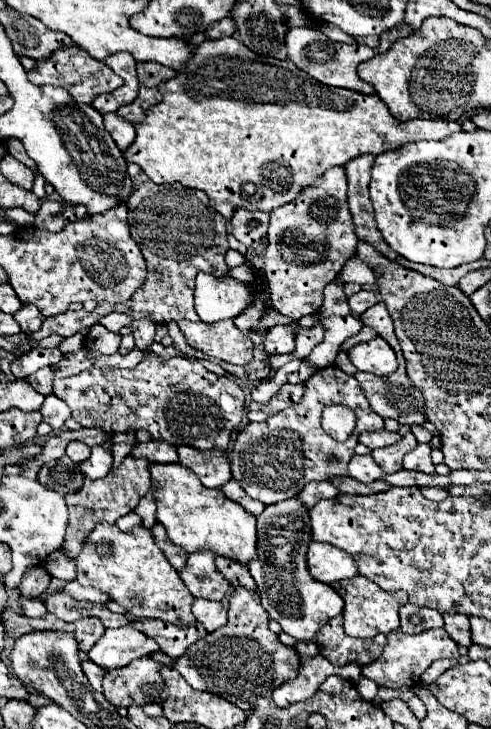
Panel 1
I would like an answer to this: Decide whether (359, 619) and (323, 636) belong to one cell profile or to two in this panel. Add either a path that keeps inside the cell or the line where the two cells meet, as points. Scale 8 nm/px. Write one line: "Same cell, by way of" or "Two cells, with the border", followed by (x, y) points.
Two cells, with the border (342, 615), (342, 617), (344, 618), (344, 629), (349, 636), (362, 639), (371, 639), (372, 637), (377, 637), (380, 633), (387, 635)

